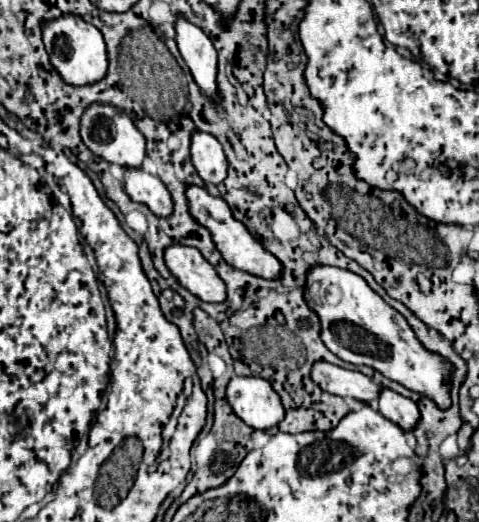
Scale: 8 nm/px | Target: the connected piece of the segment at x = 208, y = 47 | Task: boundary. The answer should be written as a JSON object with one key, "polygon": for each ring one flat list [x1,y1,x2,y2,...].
{"polygon":[[177,18,175,30,179,52,189,66,193,80,205,96,217,100,217,50,213,42,201,28,185,18]]}

